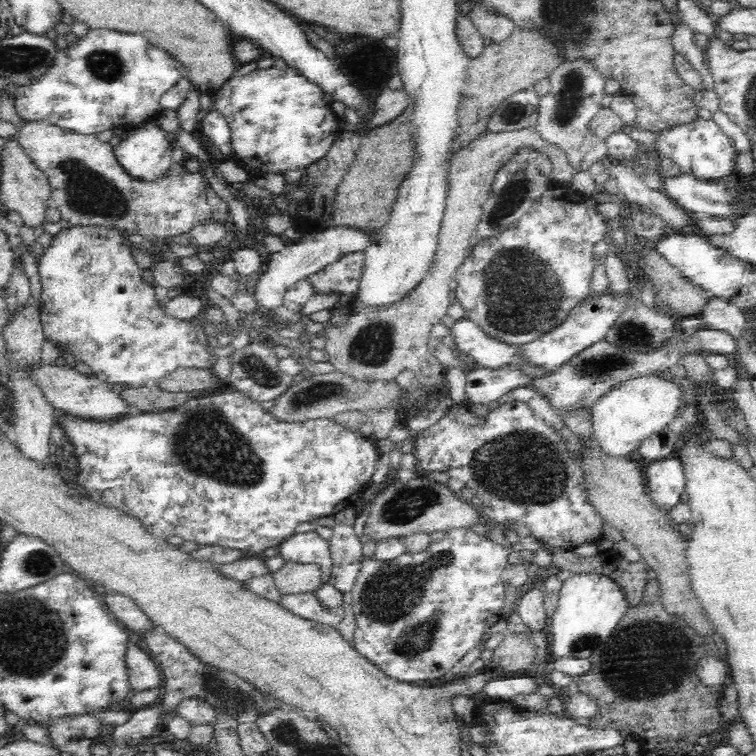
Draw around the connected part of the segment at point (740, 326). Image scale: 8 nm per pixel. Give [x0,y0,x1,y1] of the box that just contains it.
[698,294,746,336]

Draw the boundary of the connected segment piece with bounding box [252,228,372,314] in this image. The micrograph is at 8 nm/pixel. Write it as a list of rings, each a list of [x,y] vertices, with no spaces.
[[[350,228],[322,230],[322,232],[316,232],[316,234],[306,234],[302,240],[288,242],[286,250],[270,256],[270,262],[264,266],[264,274],[256,282],[256,288],[252,290],[252,296],[258,304],[258,308],[264,308],[270,314],[274,314],[280,306],[284,306],[284,296],[292,288],[294,282],[308,280],[308,278],[312,278],[312,274],[318,274],[328,264],[344,258],[346,254],[364,252],[364,248],[370,246],[370,244],[372,244],[370,236],[356,232],[356,230],[350,230]]]

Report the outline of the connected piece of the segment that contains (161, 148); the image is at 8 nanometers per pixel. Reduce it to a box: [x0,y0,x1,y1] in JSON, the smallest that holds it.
[114,120,176,180]

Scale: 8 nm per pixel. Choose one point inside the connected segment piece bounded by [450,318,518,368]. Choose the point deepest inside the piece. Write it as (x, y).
(492, 354)

